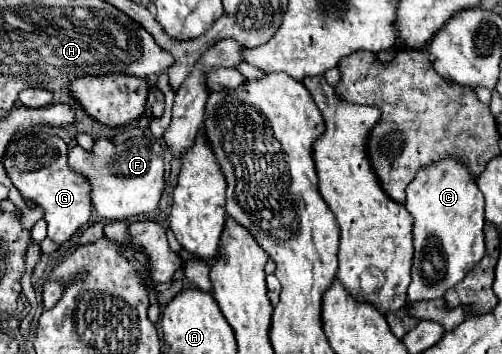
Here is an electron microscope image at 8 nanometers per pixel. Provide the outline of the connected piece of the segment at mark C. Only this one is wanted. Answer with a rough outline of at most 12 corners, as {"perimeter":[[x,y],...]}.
{"perimeter":[[457,159],[419,171],[411,303],[485,255],[483,193]]}

